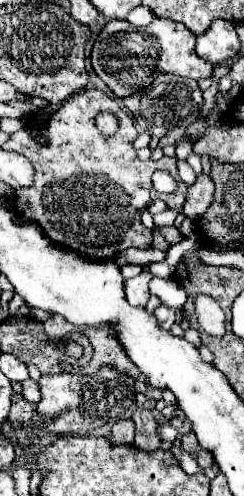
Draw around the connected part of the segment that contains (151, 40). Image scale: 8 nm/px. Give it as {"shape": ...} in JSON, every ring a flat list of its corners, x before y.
{"shape":[[154,18,146,28,132,28,128,20,110,20,92,46,92,68,112,90,114,96,126,98,156,78,156,74,178,74,182,78,210,78,214,66,194,52,196,36,180,22]]}

